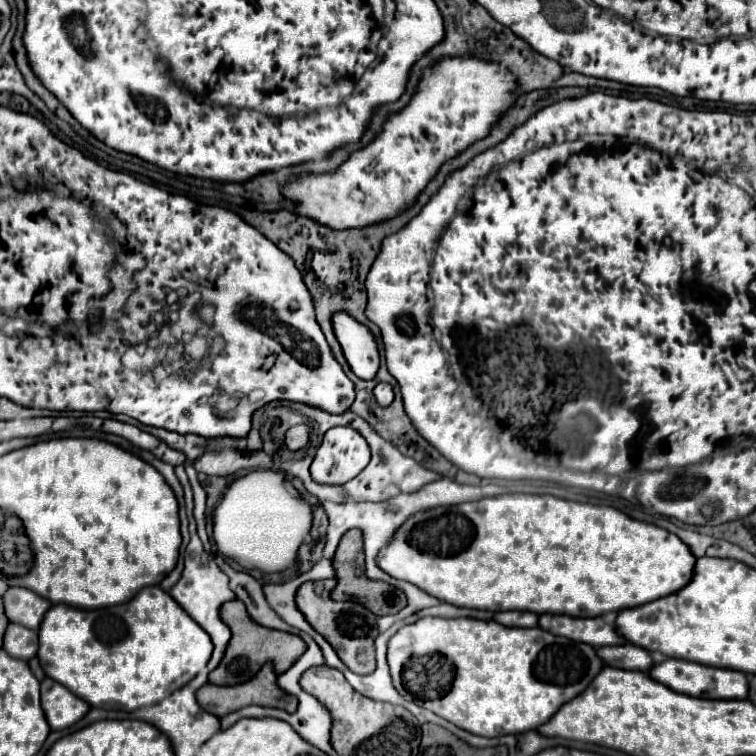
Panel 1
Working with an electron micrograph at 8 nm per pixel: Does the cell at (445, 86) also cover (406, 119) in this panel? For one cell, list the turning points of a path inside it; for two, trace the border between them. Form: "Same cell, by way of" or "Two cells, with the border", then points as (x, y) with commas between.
Same cell, by way of (427, 105)

